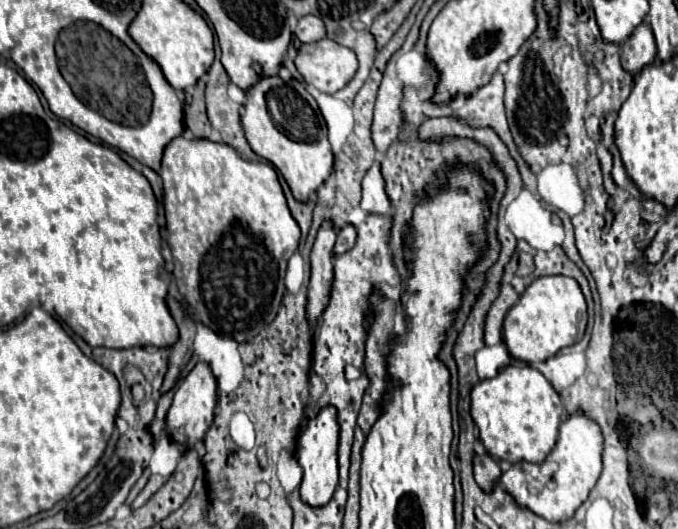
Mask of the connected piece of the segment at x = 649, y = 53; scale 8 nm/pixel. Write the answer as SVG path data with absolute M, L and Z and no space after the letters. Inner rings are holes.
M641 24L629 42L623 44L621 48L621 66L633 76L639 76L639 72L653 64L657 58L657 48L655 48L655 38L653 32L647 30L645 24Z

